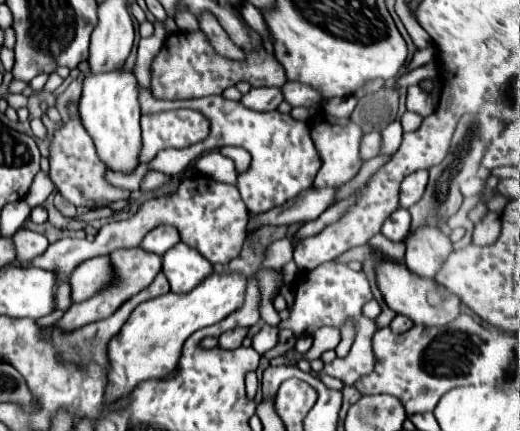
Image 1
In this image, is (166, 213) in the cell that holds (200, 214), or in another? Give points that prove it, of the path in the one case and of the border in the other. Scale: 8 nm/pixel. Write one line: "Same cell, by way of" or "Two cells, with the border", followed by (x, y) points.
Same cell, by way of (177, 219)

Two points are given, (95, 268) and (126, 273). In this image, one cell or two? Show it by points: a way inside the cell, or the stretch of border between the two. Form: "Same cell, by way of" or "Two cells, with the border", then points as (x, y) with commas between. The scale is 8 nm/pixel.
Two cells, with the border (108, 256), (109, 261), (112, 263), (112, 270), (114, 275), (113, 281), (111, 282)

